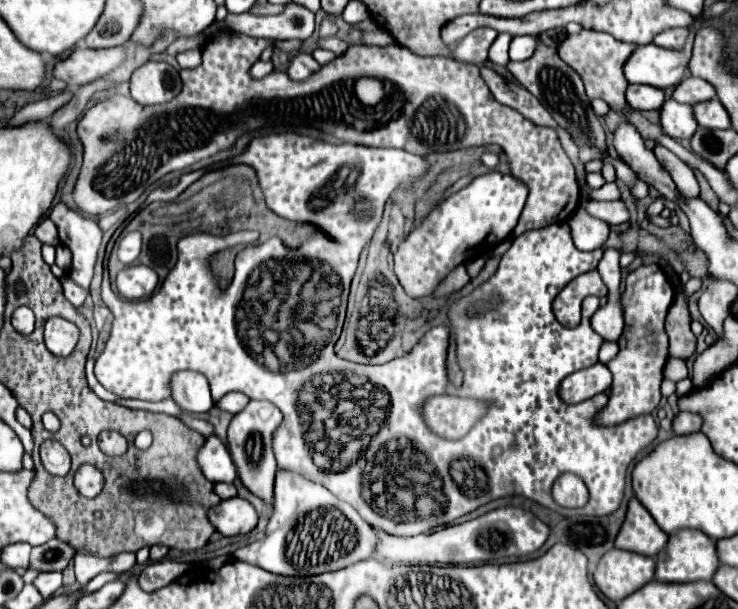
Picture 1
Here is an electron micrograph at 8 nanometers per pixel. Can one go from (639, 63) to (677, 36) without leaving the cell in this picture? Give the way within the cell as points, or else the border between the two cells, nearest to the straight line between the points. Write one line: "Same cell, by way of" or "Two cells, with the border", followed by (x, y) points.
Two cells, with the border (652, 42), (655, 45), (658, 45), (659, 47), (669, 49), (680, 49), (687, 40), (688, 28)

